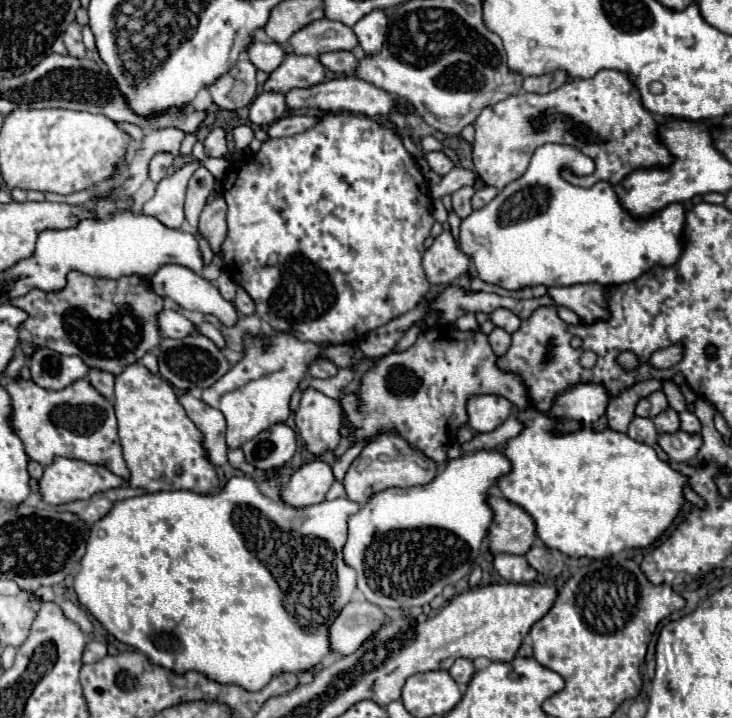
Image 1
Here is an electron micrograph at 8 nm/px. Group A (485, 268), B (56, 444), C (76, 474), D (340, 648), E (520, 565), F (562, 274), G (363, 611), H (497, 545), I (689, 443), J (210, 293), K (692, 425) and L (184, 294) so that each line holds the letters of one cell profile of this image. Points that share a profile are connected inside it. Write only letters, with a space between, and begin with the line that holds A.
A F
B
C
D G
E
H
I
J L
K

